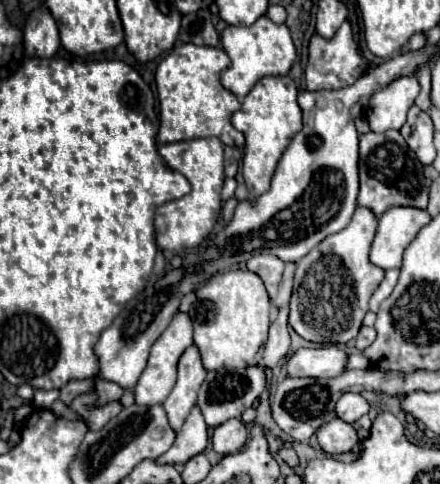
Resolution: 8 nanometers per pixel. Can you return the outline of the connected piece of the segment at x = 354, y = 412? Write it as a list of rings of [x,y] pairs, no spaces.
[[[351,392],[343,394],[335,406],[335,414],[349,424],[357,422],[367,412],[369,412],[369,402],[361,394],[351,394]]]

